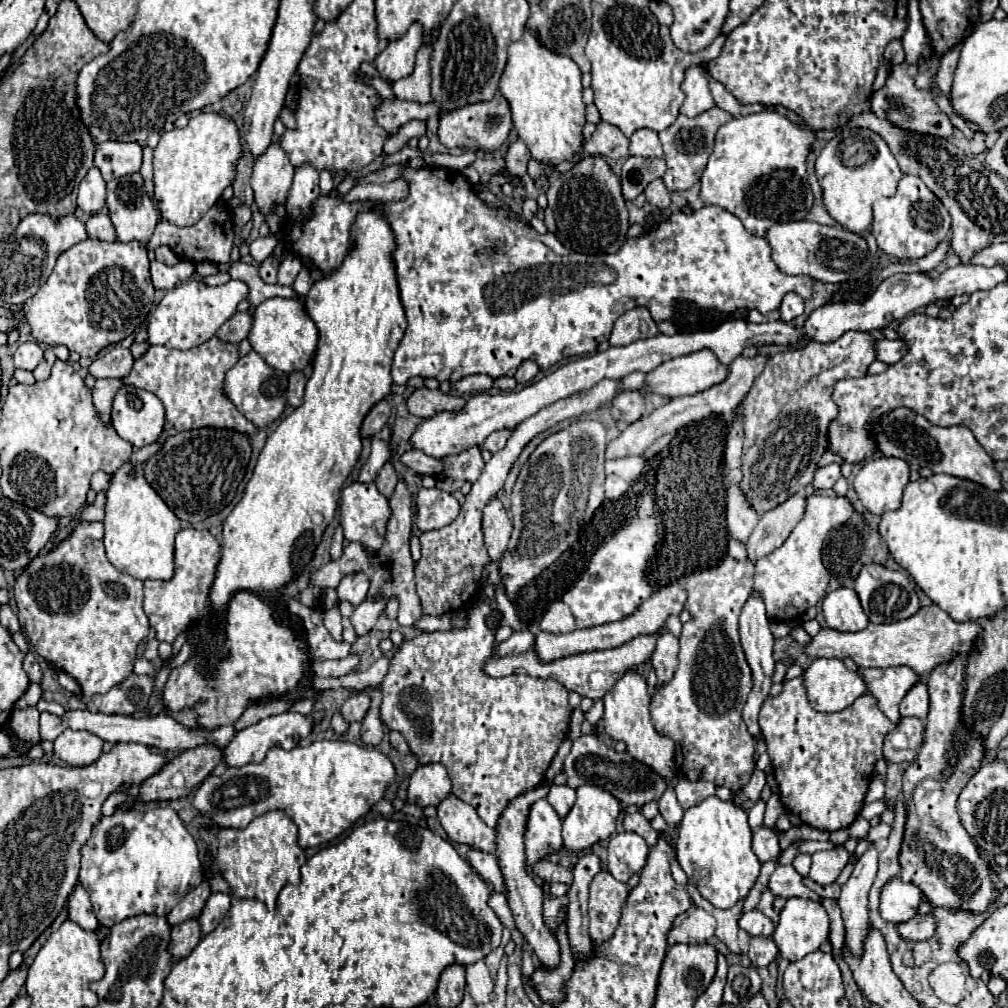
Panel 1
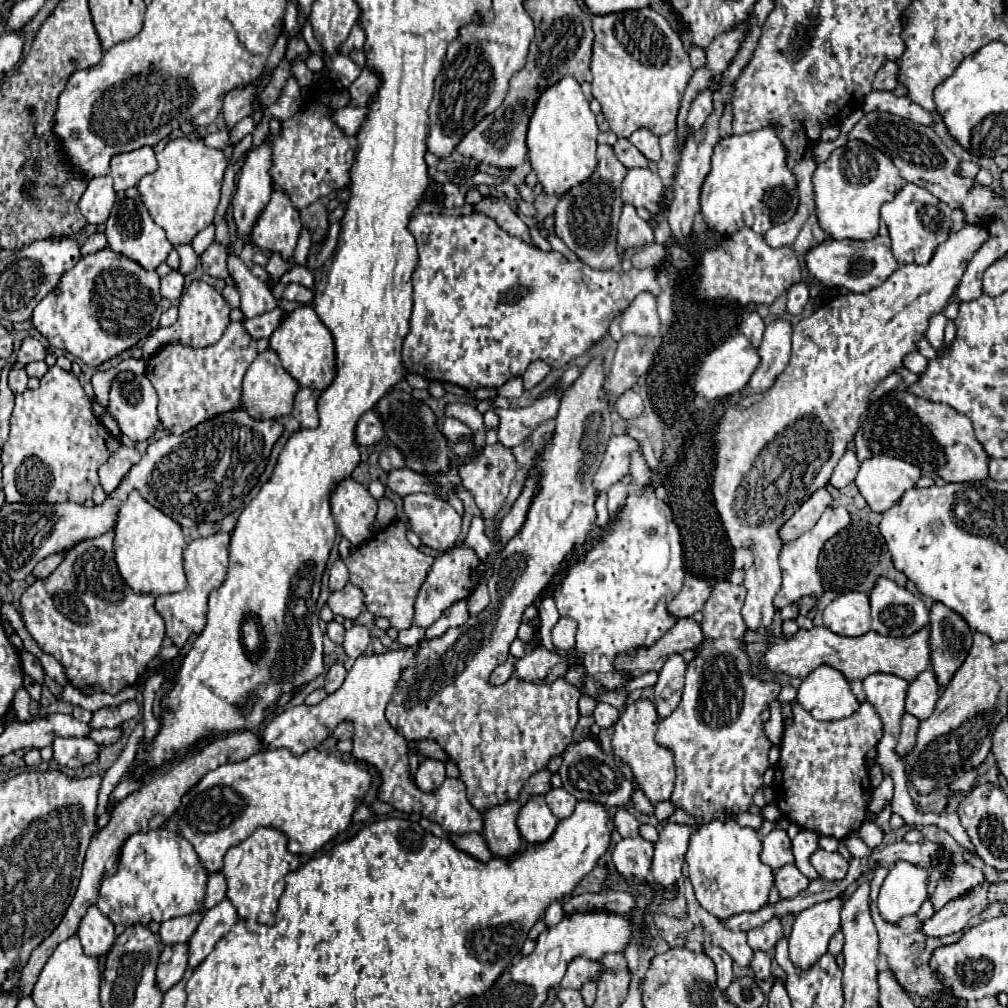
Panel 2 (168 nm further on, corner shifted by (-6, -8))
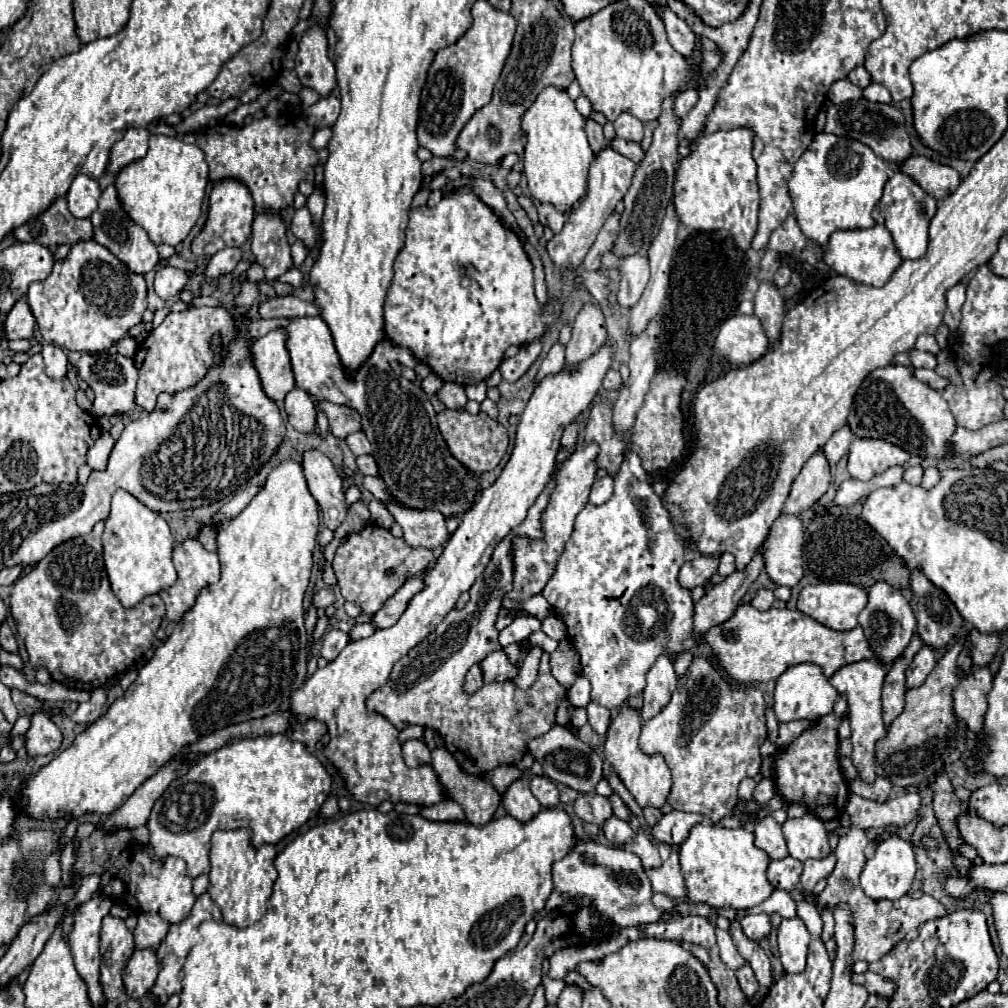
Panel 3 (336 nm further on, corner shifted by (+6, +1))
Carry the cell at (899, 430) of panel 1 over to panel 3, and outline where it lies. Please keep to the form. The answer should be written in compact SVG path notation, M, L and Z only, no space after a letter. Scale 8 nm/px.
M886 365L874 369L860 385L848 417L848 425L858 437L872 437L890 441L910 455L946 457L948 437L952 437L956 423L942 393L914 377L912 365Z

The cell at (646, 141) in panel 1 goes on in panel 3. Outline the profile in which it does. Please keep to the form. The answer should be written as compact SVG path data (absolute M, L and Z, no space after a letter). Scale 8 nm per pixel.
M620 113L614 121L614 129L616 135L626 141L636 141L636 143L642 141L642 121L630 113Z

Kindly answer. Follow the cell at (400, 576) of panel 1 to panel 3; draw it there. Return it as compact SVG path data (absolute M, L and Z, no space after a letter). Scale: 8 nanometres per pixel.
M368 523L358 533L352 533L338 549L332 561L332 567L338 577L338 587L346 601L356 603L362 613L376 613L386 599L390 599L408 579L408 573L424 573L430 561L434 559L428 549L414 549L396 539L388 529Z

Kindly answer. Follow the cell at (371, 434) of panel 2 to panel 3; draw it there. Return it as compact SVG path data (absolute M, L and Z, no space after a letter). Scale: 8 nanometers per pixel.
M318 401L318 405L328 417L330 431L334 437L346 439L350 433L360 431L360 415L354 409L344 407L344 405L334 405L328 401Z

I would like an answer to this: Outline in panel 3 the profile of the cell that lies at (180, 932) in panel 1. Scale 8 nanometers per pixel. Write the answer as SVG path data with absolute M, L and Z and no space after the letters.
M136 949L124 969L124 987L132 999L142 999L158 977L158 961L152 949Z

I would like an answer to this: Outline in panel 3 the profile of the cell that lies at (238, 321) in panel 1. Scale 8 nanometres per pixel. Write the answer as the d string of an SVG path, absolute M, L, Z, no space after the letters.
M288 295L288 297L268 299L266 303L260 305L258 313L264 319L272 319L272 317L294 319L294 317L314 317L314 315L320 315L320 307L316 307L316 303L312 303L312 301L302 301L296 295Z

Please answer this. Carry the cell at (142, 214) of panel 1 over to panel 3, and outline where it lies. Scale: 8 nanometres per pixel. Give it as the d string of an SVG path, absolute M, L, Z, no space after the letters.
M110 185L108 189L104 189L104 193L100 197L100 205L98 205L96 213L90 219L92 219L92 225L94 225L94 241L98 241L108 251L112 251L112 255L116 255L132 273L146 275L146 273L150 273L158 265L160 257L158 257L156 245L148 239L146 231L140 225L136 225L124 213L124 209L122 209L122 205L118 201L114 185Z

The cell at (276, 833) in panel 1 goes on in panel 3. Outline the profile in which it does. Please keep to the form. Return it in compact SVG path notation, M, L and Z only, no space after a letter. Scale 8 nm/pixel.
M248 829L216 831L212 835L212 851L210 851L212 869L210 869L208 895L220 907L224 923L244 929L264 917L266 901L272 895L272 885L278 877L272 865L274 857L276 851L272 845L264 845L260 849L252 847Z

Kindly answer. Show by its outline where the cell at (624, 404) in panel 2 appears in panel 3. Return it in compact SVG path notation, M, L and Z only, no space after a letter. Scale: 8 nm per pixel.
M610 369L610 371L606 373L606 377L604 377L604 389L606 389L606 391L614 391L614 389L620 389L620 385L622 385L620 373L614 371L614 369Z

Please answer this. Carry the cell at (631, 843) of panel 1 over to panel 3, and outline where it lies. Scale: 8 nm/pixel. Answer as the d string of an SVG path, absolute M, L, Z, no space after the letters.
M612 815L610 819L604 821L602 831L604 831L606 839L614 845L626 845L634 837L634 831L630 829L630 825L624 819L618 819L616 815Z

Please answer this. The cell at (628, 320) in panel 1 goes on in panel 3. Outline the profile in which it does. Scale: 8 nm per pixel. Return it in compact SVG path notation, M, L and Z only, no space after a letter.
M632 255L626 259L620 259L620 263L616 261L610 267L618 267L622 281L620 281L620 291L616 295L618 303L622 307L634 307L640 299L640 295L646 289L648 277L650 277L650 267L648 267L648 259L644 255Z

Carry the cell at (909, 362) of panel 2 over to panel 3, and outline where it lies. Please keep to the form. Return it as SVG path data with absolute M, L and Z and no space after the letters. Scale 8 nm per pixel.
M912 351L912 365L914 367L924 367L924 369L936 369L936 357L930 353L922 353L922 351Z

